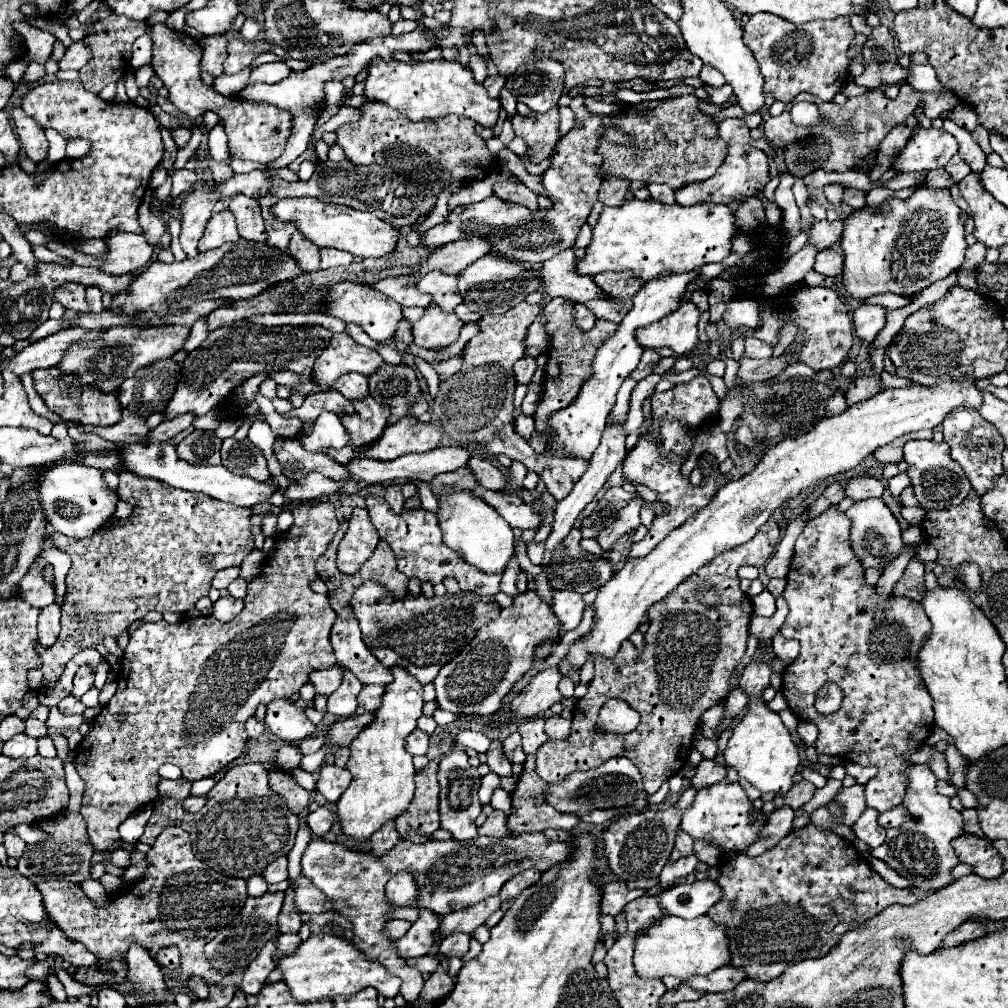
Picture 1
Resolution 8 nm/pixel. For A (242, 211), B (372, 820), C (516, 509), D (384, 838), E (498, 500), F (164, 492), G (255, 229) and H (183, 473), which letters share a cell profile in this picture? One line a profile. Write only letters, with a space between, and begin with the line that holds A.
A G
B
C E
D
F
H

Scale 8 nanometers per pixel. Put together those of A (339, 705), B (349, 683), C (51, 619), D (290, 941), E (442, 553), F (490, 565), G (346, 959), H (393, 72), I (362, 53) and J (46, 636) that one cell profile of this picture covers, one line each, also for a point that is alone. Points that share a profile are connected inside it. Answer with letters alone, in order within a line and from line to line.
A B
C J
D
E
F
G
H
I

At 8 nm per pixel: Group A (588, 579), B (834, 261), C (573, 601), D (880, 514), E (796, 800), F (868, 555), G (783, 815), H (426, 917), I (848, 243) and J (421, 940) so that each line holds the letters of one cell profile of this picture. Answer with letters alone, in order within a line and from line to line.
A
B
C
D F
E
G
H J
I

